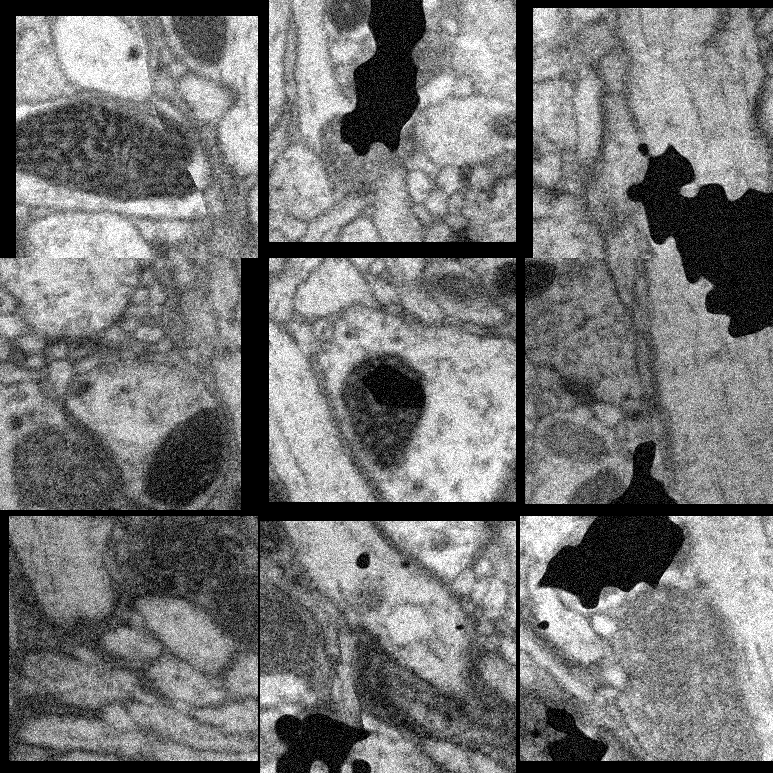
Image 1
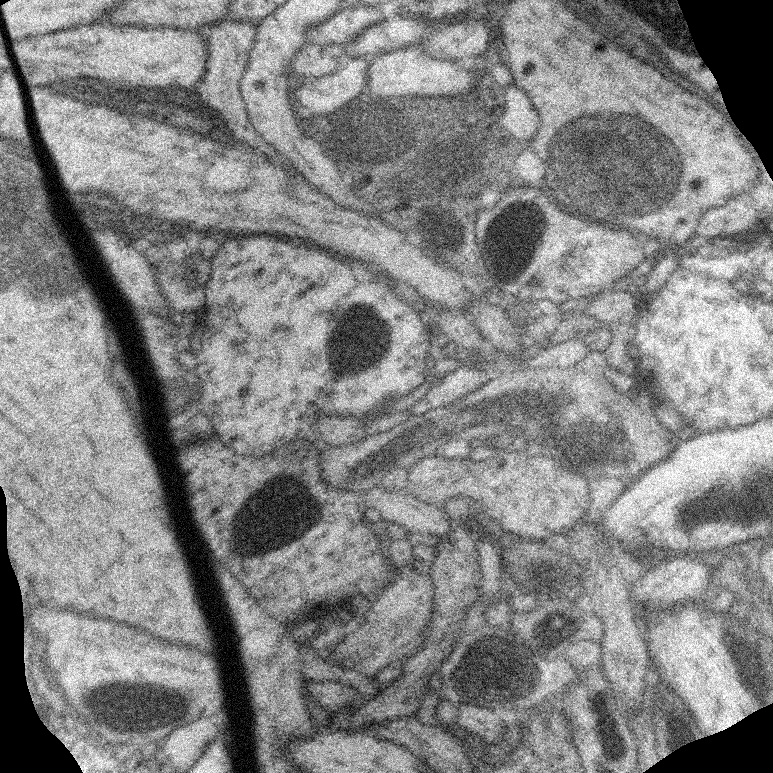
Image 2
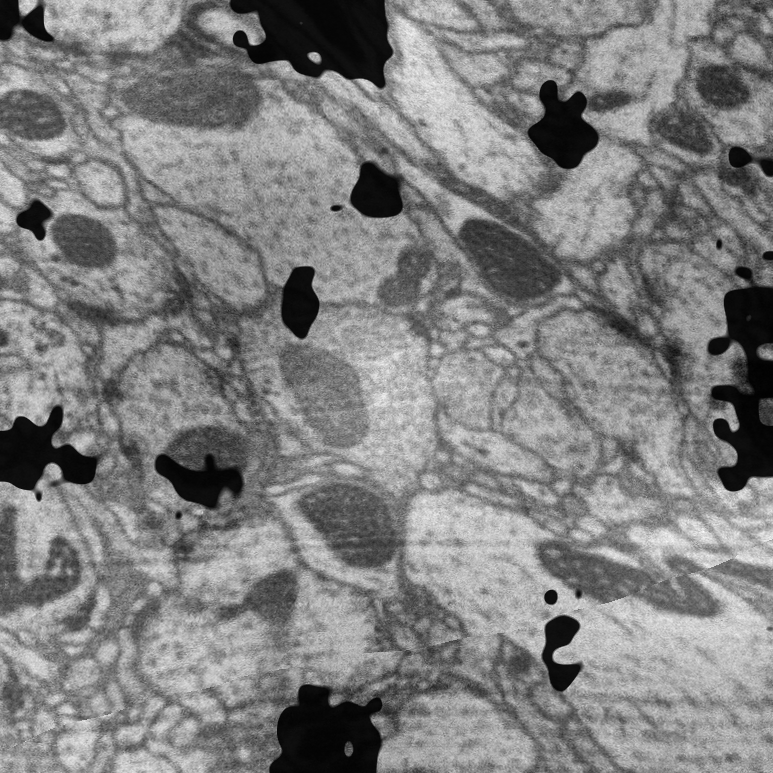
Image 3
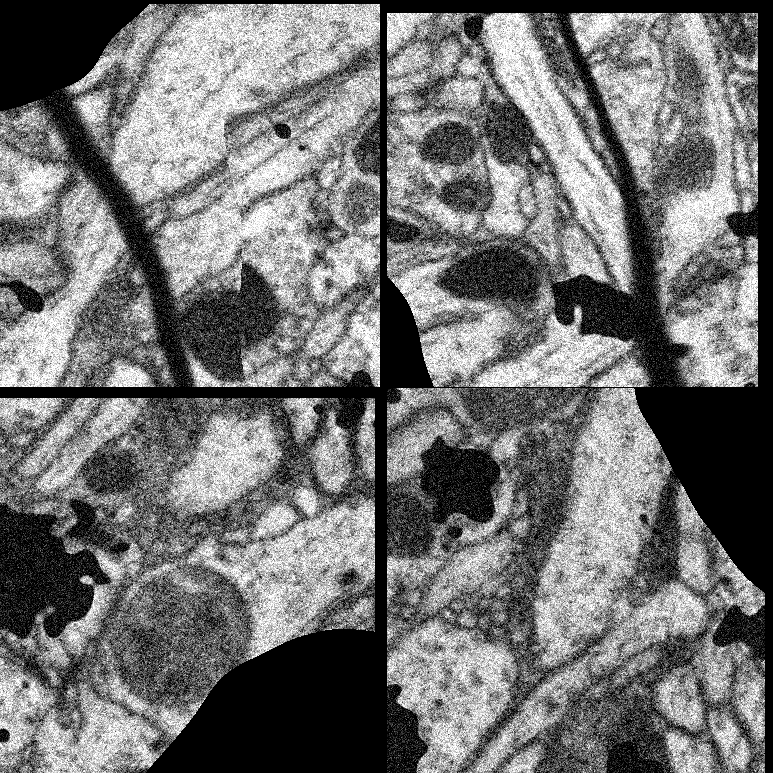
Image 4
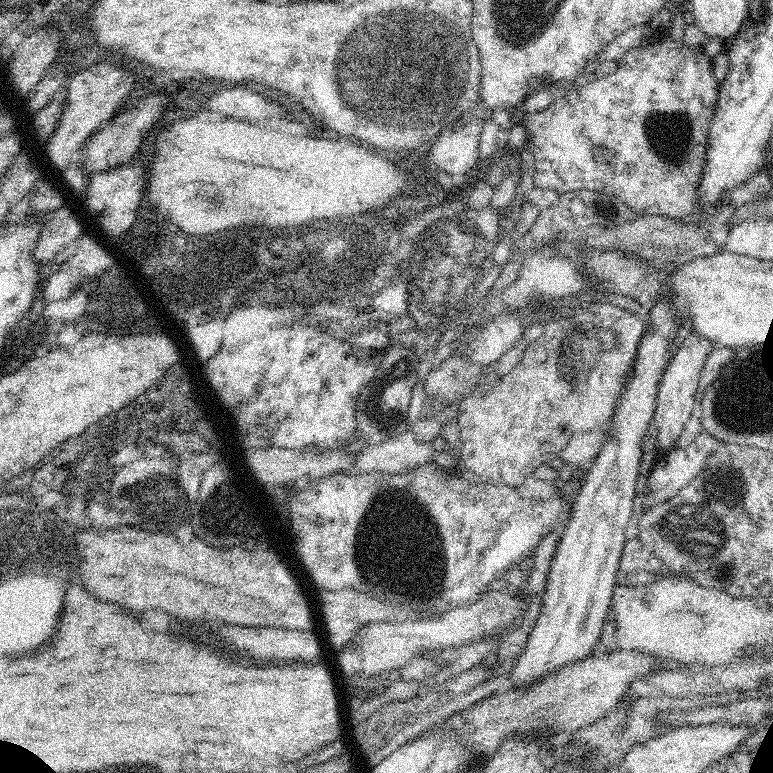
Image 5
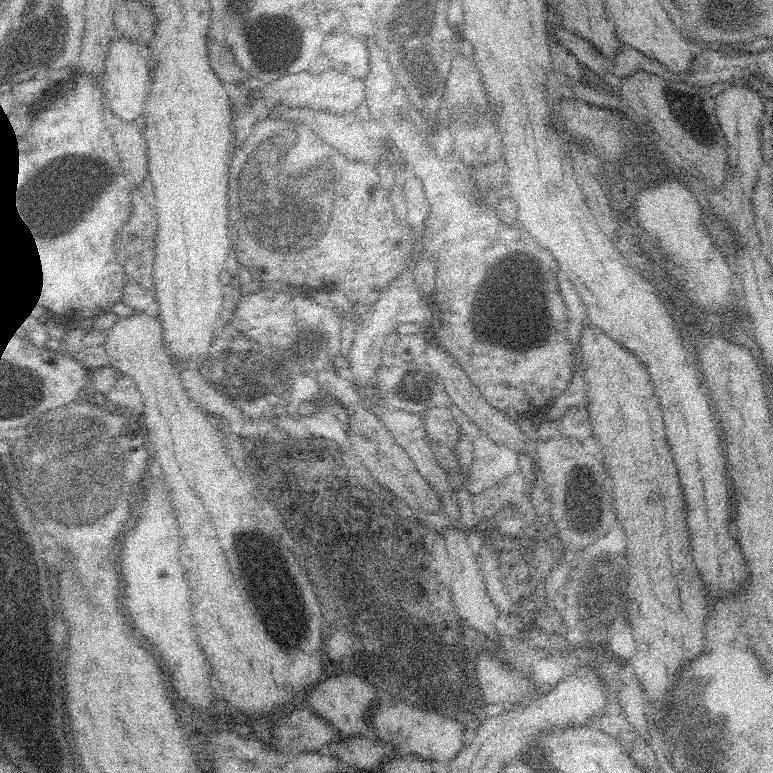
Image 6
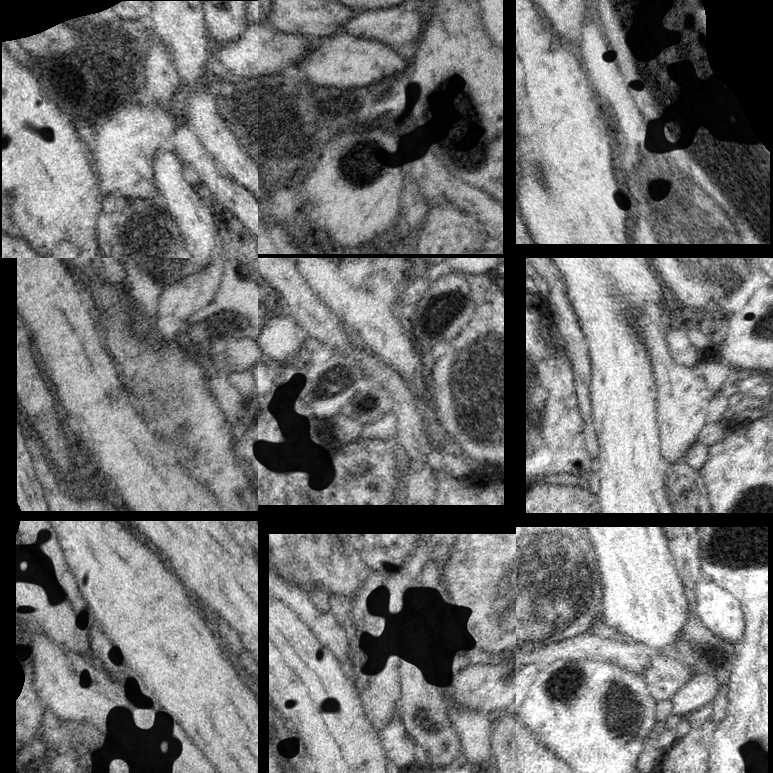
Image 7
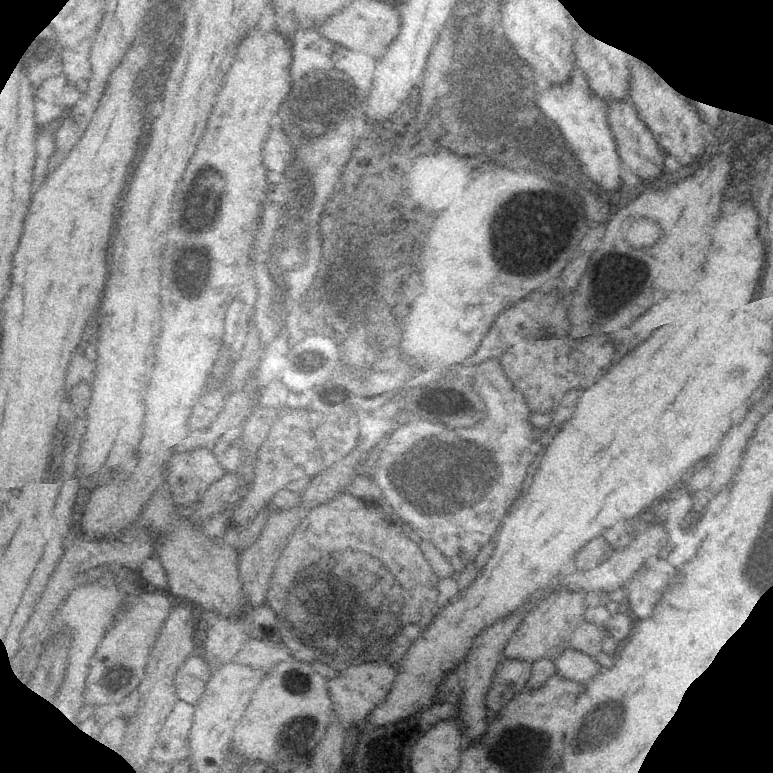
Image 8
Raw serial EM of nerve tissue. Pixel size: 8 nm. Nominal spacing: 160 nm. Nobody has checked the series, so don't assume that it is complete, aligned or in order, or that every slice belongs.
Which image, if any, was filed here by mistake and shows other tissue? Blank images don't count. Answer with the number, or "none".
3

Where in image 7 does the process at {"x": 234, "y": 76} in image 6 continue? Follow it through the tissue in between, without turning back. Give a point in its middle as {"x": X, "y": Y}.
{"x": 665, "y": 676}

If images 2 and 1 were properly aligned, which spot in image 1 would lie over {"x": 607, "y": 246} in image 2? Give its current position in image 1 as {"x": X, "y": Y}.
{"x": 109, "y": 403}

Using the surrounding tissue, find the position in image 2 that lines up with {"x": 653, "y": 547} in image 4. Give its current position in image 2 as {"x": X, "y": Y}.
{"x": 143, "y": 111}

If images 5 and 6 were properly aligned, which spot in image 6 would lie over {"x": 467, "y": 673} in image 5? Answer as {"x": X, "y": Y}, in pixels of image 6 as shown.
{"x": 607, "y": 210}

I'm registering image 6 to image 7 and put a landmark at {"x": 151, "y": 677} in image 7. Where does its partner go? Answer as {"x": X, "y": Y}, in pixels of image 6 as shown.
{"x": 707, "y": 221}

